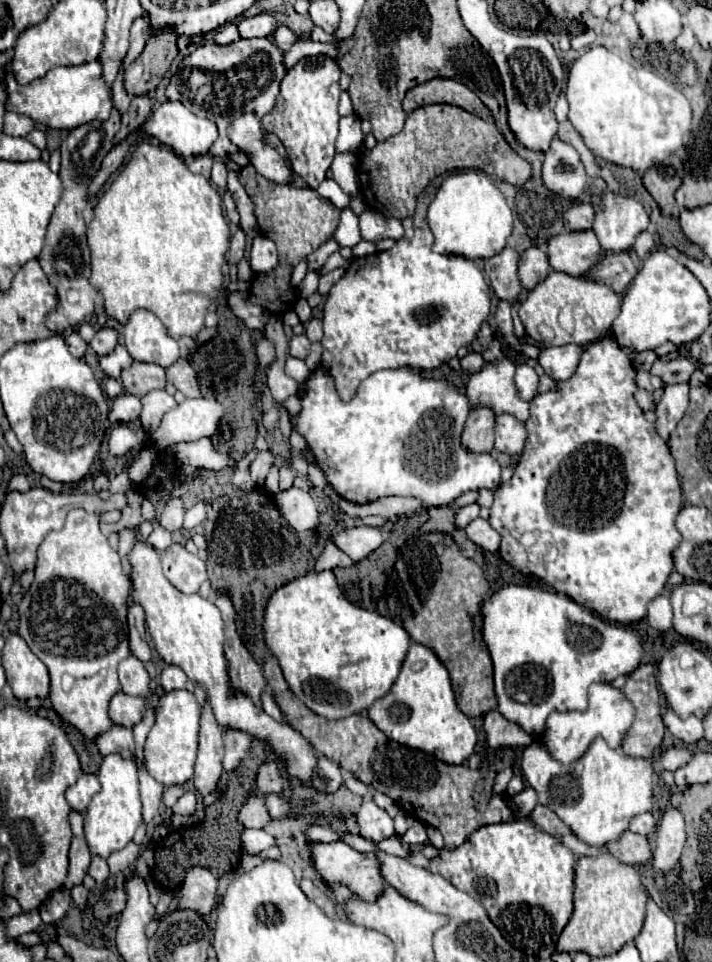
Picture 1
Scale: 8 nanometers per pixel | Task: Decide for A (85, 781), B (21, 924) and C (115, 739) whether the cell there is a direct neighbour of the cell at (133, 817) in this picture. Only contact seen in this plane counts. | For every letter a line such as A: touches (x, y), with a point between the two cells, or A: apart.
A: touches (95, 794)
B: apart
C: touches (120, 756)

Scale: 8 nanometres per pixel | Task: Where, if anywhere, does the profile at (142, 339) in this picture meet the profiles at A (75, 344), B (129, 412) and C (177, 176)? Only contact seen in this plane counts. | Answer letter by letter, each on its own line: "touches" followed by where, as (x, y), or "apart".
A: apart
B: apart
C: touches (156, 316)

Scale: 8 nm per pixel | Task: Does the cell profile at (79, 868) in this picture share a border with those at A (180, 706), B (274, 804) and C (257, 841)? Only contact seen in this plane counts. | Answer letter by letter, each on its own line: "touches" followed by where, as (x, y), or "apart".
A: apart
B: apart
C: apart

